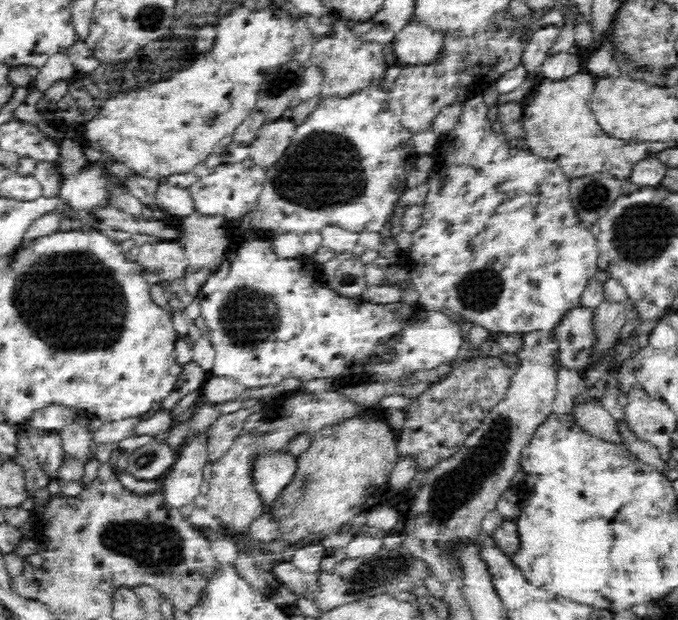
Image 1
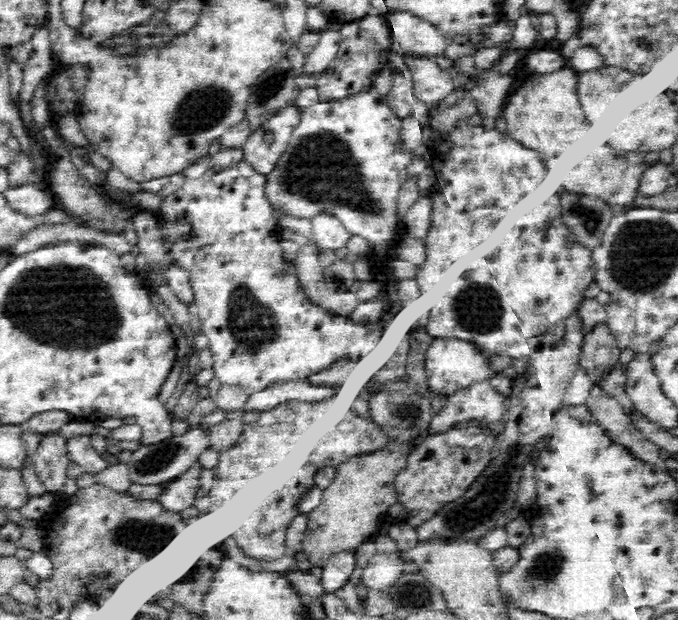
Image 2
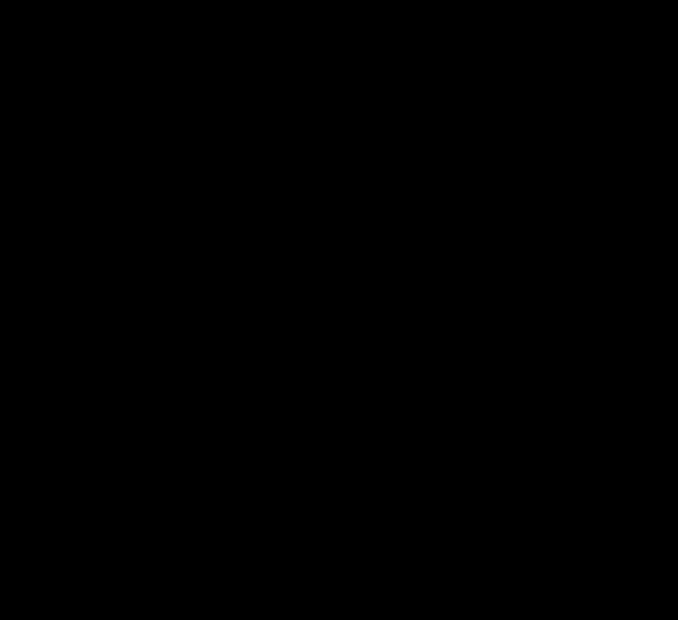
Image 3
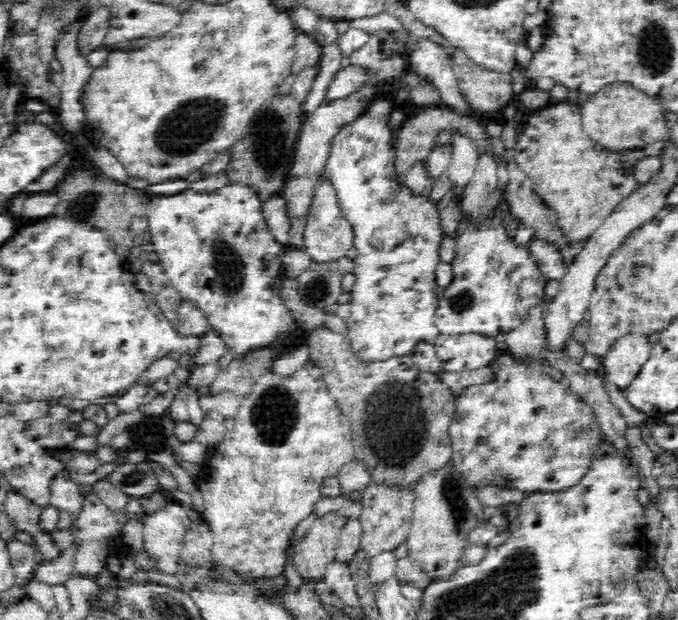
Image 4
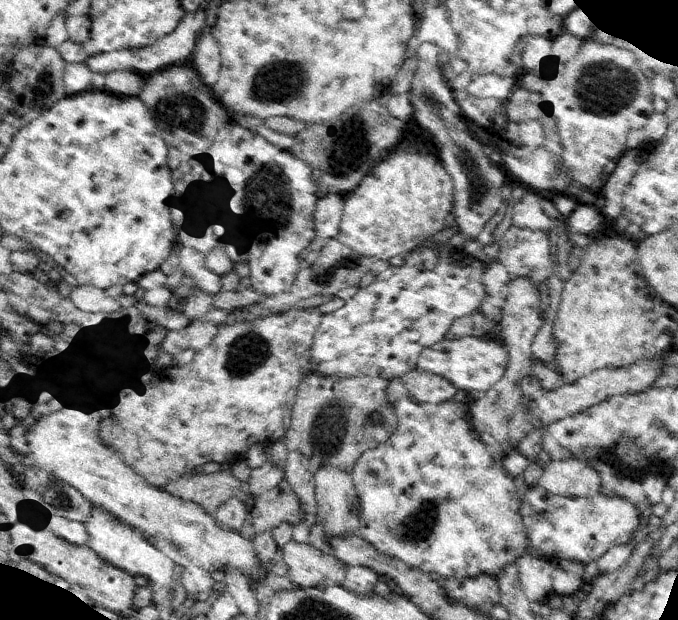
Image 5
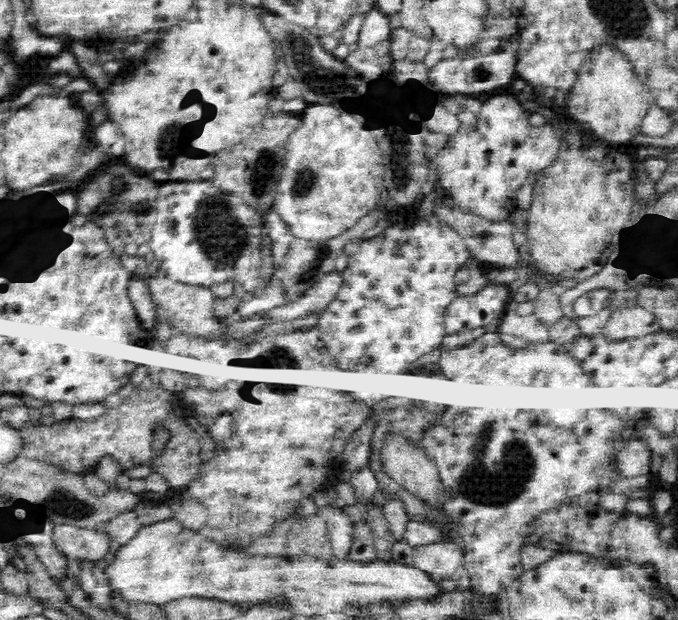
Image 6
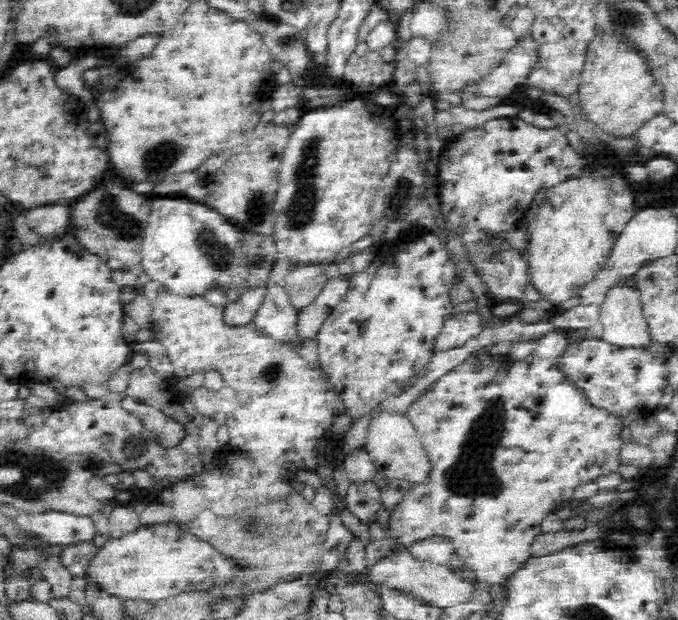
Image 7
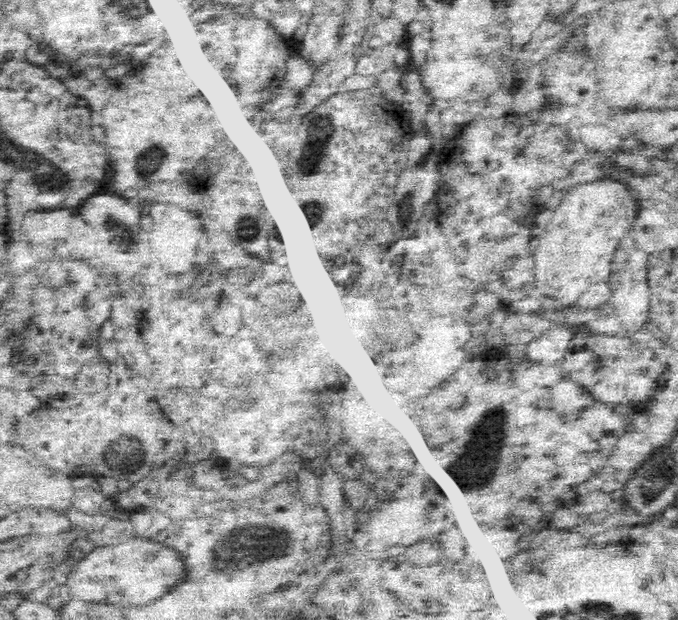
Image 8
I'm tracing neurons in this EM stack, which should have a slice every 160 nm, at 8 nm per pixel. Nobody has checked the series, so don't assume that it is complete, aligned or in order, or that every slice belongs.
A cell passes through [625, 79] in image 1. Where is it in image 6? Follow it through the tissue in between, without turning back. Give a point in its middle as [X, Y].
[608, 96]

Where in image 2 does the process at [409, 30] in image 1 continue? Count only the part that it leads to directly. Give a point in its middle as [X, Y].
[412, 34]

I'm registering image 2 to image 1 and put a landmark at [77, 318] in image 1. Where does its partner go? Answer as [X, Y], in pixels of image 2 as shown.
[77, 327]

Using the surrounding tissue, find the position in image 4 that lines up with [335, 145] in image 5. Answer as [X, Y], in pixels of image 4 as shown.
[256, 169]

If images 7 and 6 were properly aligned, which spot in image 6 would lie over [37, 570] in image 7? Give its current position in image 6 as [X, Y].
[42, 582]

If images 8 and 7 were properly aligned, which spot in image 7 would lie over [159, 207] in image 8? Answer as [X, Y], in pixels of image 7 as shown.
[163, 205]

